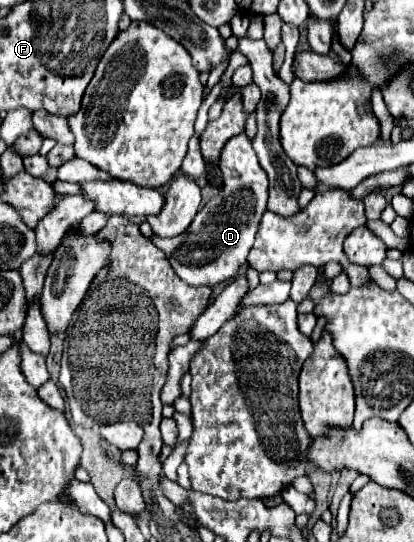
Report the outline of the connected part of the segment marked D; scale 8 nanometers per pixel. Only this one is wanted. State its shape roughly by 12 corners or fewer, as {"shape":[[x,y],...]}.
{"shape":[[246,130],[220,152],[222,198],[152,242],[190,286],[246,264],[268,178]]}

